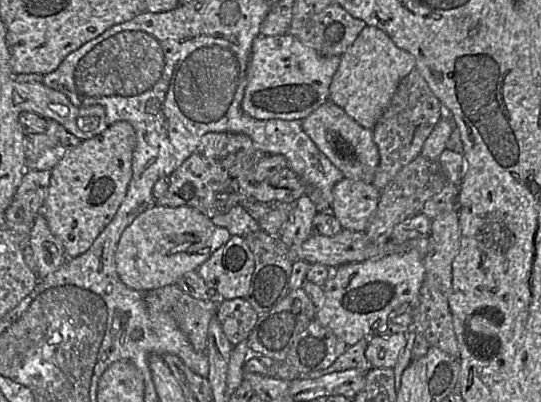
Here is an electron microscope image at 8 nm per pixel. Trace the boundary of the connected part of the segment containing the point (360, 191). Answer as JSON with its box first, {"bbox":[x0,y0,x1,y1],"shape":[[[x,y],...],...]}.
{"bbox":[330,178,381,232],"shape":[[[343,178],[335,184],[330,213],[338,219],[343,229],[365,232],[372,219],[381,195],[381,190],[371,183],[358,179]]]}

